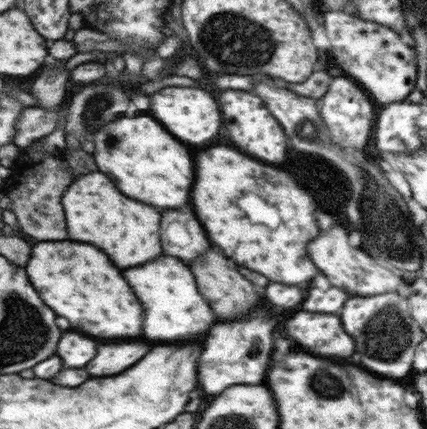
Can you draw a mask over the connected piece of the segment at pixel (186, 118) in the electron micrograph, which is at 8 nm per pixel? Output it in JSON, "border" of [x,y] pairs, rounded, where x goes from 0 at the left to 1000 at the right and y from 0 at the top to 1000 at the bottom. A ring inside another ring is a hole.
{"border":[[[382,205],[354,224],[349,261],[368,270],[368,280],[377,280],[377,289],[386,289],[386,298],[396,298],[396,308],[405,308],[405,317],[433,336],[480,336],[504,322],[518,294],[518,270],[504,233],[471,205]]]}

